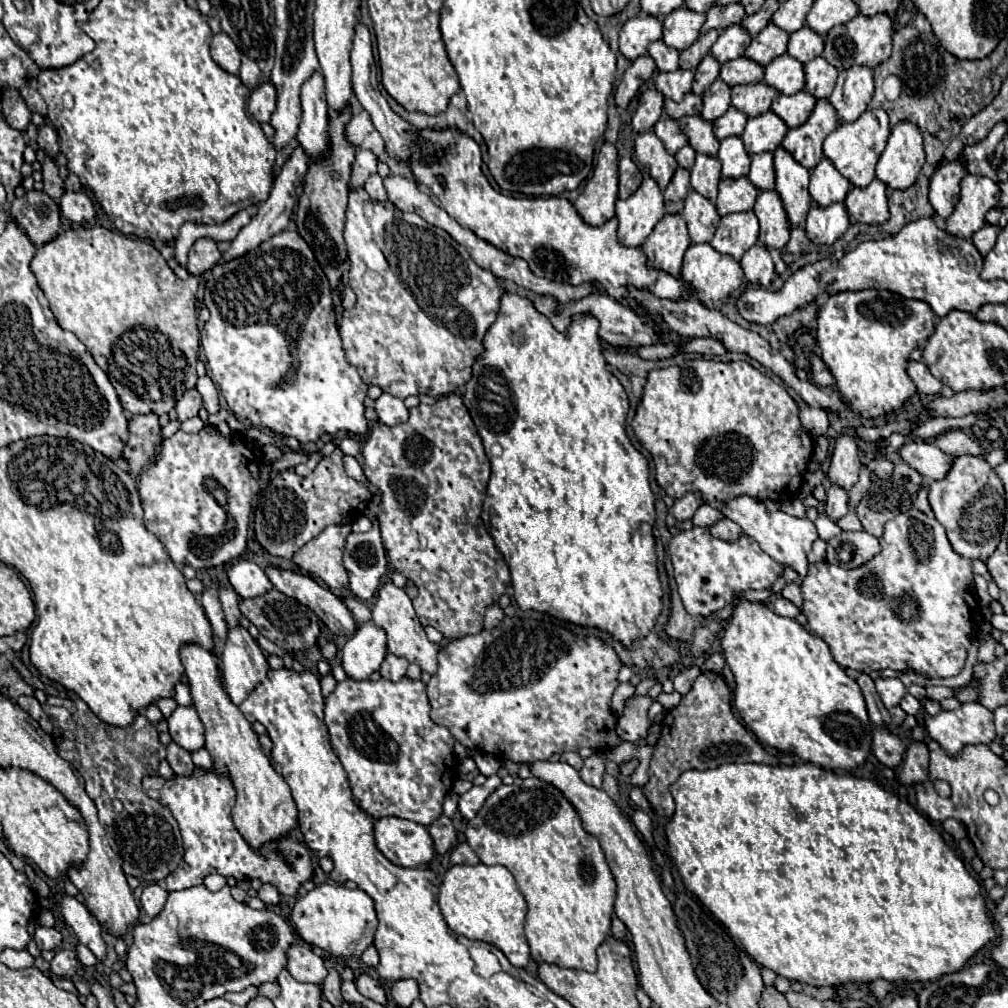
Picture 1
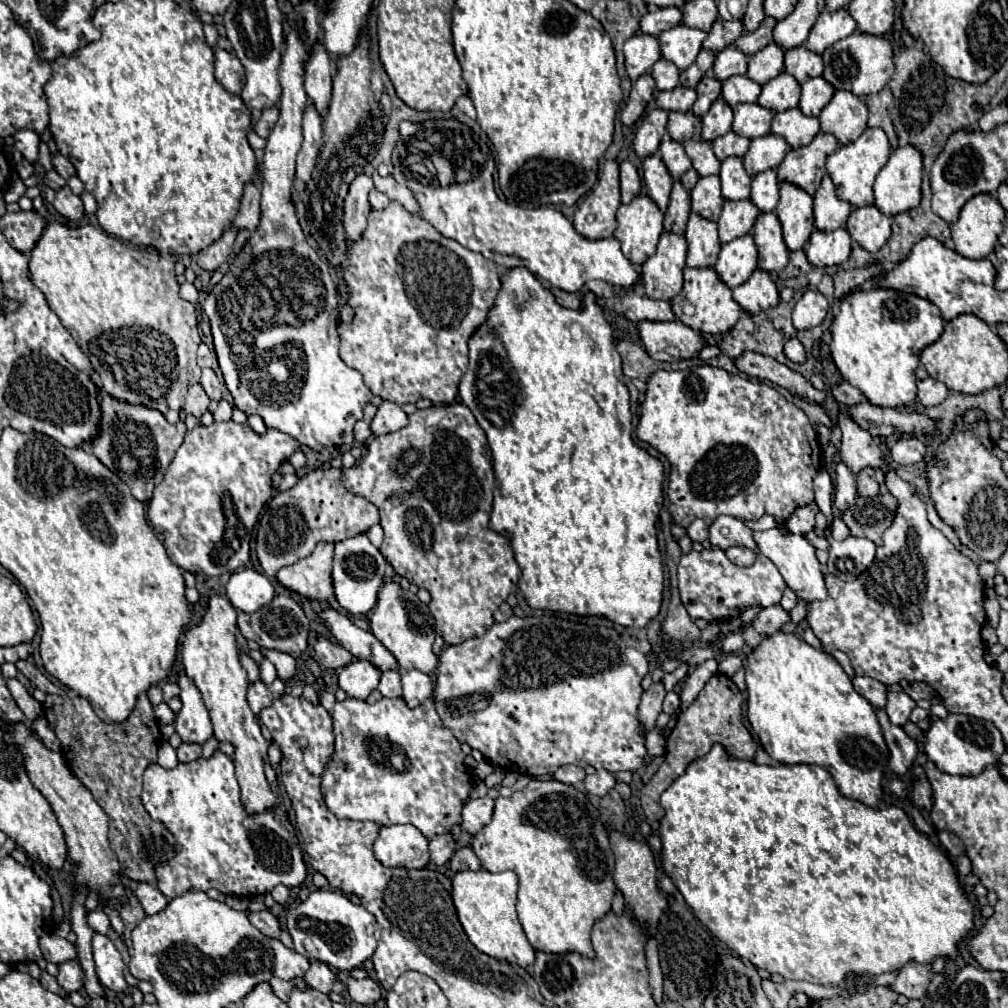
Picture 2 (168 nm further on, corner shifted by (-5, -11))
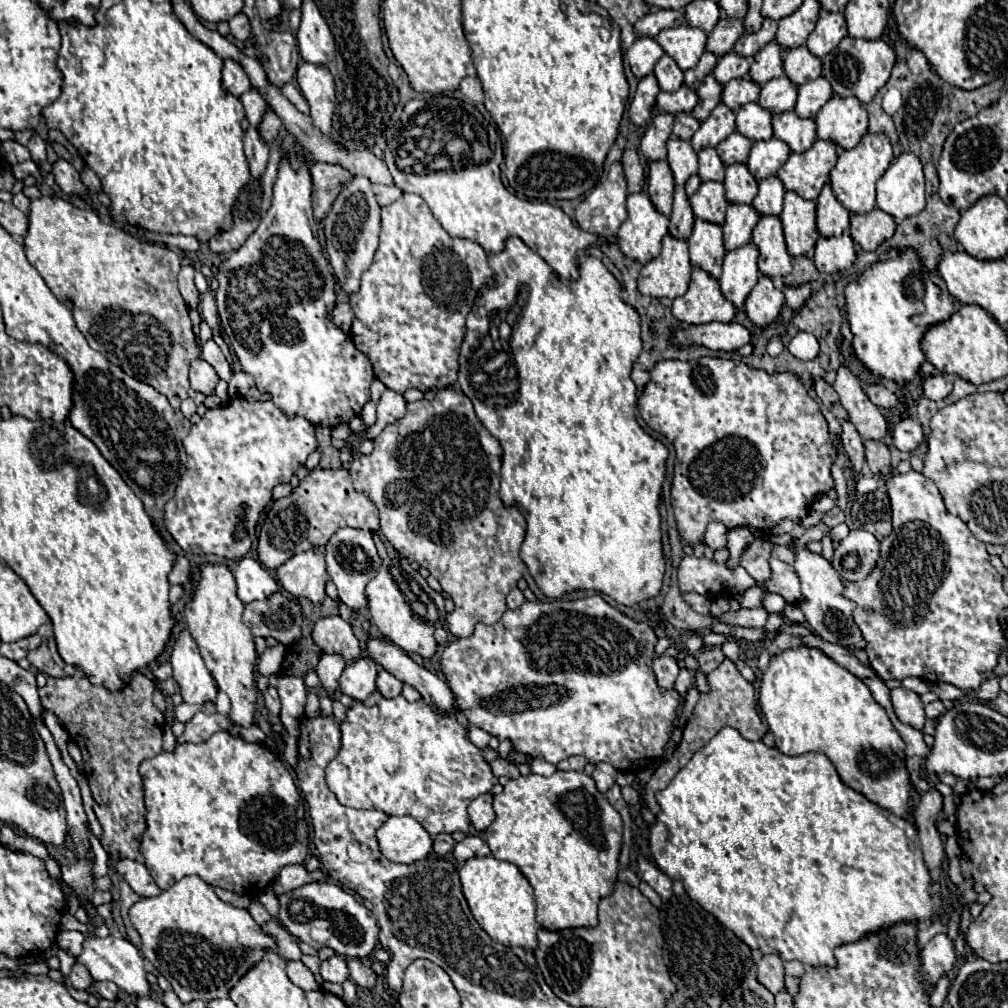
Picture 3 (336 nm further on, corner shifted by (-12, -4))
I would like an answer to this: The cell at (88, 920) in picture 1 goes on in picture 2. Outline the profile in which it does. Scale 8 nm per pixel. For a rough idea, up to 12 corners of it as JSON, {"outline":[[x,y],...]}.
{"outline":[[94,935],[96,977],[124,993],[124,961],[106,935]]}

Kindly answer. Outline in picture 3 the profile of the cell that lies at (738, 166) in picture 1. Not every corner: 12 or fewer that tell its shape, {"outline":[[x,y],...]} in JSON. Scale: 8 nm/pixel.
{"outline":[[745,164],[725,170],[725,196],[751,204],[757,180]]}

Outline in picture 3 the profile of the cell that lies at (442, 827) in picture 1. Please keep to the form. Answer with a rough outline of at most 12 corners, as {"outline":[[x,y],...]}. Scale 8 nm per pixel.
{"outline":[[437,834],[433,850],[439,856],[453,852],[455,840],[451,834]]}

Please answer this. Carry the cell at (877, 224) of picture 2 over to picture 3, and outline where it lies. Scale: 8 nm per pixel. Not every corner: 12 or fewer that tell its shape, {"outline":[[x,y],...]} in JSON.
{"outline":[[873,208],[851,216],[851,236],[875,250],[895,232],[895,220]]}

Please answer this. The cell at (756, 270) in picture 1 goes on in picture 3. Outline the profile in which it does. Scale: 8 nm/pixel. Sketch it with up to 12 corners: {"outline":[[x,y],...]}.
{"outline":[[769,276],[745,300],[745,312],[757,326],[769,326],[781,312],[785,296]]}

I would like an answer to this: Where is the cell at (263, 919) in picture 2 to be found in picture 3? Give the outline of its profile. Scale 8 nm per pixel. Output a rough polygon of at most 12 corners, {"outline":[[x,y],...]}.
{"outline":[[277,920],[261,928],[277,940],[279,954],[301,960],[297,940]]}

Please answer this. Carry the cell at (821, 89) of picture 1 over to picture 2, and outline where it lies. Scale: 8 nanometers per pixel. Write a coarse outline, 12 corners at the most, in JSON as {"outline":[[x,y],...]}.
{"outline":[[822,77],[802,85],[798,109],[818,117],[834,95]]}

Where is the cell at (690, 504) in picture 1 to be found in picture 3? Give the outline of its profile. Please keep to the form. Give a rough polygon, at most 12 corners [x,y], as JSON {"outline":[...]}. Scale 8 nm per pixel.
{"outline":[[709,522],[705,544],[719,550],[727,544],[727,528]]}

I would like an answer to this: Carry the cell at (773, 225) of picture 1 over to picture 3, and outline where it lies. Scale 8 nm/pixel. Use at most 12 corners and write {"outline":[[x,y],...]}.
{"outline":[[761,216],[753,230],[761,274],[791,272],[779,216]]}

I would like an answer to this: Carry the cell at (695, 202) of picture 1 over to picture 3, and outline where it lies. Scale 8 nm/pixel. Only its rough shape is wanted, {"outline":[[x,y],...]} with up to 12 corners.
{"outline":[[697,218],[687,240],[691,264],[721,276],[723,228]]}

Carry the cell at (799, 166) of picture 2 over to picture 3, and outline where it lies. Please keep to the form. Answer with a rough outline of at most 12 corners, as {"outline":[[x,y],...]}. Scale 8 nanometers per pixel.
{"outline":[[815,140],[793,152],[777,176],[787,190],[817,200],[837,144]]}

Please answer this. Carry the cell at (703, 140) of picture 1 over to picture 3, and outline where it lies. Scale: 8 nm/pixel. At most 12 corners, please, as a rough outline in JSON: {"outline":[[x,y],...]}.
{"outline":[[715,148],[699,152],[699,176],[723,180],[725,164]]}

